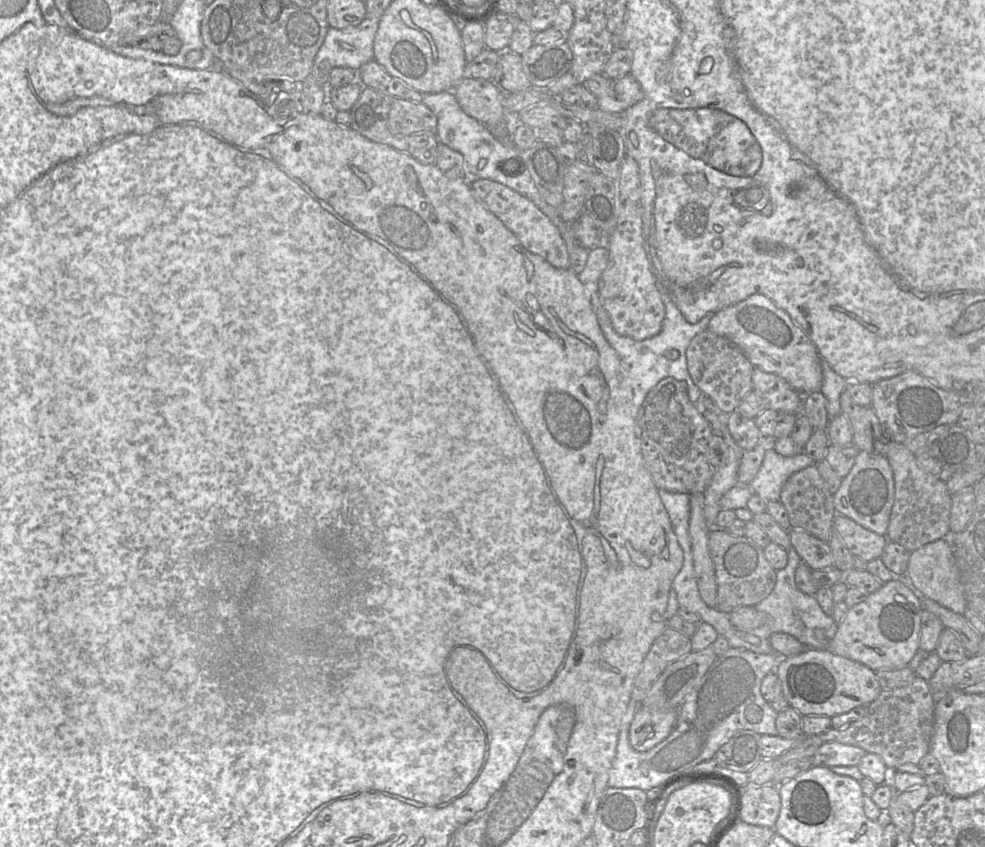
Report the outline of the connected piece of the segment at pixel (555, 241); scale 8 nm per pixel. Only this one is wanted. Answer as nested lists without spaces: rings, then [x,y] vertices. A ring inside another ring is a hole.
[[[470,178],[470,187],[477,199],[518,238],[528,251],[542,257],[555,268],[570,268],[569,254],[561,232],[532,200],[491,179]]]

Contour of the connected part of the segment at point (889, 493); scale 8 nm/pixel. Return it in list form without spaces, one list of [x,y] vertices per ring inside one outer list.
[[[860,451],[852,469],[842,479],[840,487],[834,493],[833,498],[836,514],[846,516],[877,534],[886,535],[894,496],[893,470],[887,456]]]

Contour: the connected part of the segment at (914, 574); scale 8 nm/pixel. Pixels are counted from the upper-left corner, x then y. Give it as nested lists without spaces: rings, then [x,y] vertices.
[[[944,539],[928,543],[911,552],[907,575],[913,587],[924,597],[934,600],[957,614],[963,615],[968,609],[955,558],[950,546]]]

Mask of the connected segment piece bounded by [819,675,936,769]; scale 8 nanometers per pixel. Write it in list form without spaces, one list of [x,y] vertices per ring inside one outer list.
[[[915,675],[905,686],[882,690],[868,705],[867,714],[843,728],[830,728],[819,734],[823,743],[838,742],[857,746],[879,755],[889,769],[912,763],[918,765],[931,752],[936,702],[928,681]]]

